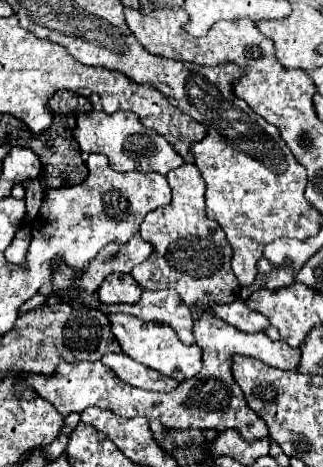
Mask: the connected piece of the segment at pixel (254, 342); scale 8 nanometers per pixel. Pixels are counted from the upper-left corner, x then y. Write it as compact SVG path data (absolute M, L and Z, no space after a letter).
M202 313L200 319L194 321L194 337L196 345L202 349L202 369L196 377L180 383L172 393L150 393L144 389L134 389L124 385L112 369L104 367L100 361L80 361L80 363L60 363L56 375L28 375L20 373L20 379L28 383L42 399L52 403L62 417L72 413L82 413L88 407L108 409L120 417L146 417L160 419L168 429L214 429L218 433L226 429L236 429L242 439L256 441L268 437L268 427L258 419L254 411L246 405L244 393L232 381L232 357L246 355L264 361L270 367L278 369L296 369L300 361L300 351L288 347L284 341L272 341L266 333L242 333L236 327L224 323L214 313Z

